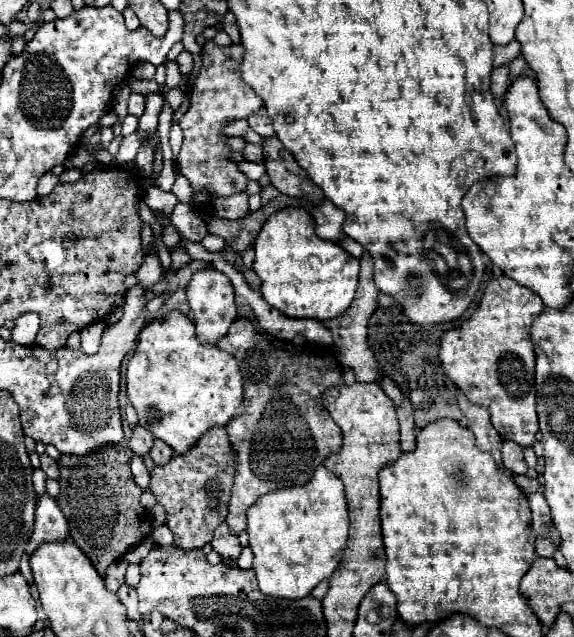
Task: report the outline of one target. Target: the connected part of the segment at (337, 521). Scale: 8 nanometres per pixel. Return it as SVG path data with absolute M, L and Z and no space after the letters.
M320 465L312 479L302 487L284 487L272 493L266 493L248 509L248 535L250 547L254 551L254 571L260 583L260 591L272 597L284 599L302 599L322 581L328 579L336 565L342 561L346 539L348 539L348 509L342 483Z

